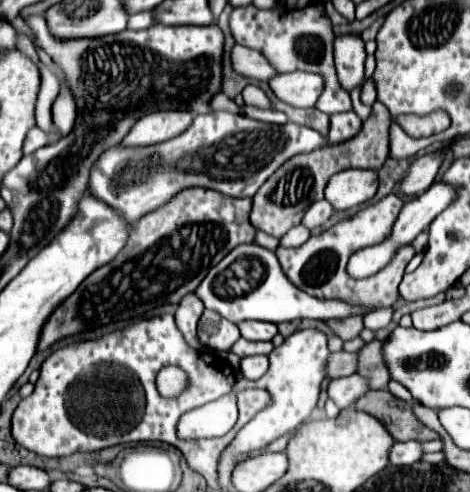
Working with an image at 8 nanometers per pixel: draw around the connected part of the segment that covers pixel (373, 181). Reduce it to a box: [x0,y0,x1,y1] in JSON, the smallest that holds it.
[326,170,378,210]

